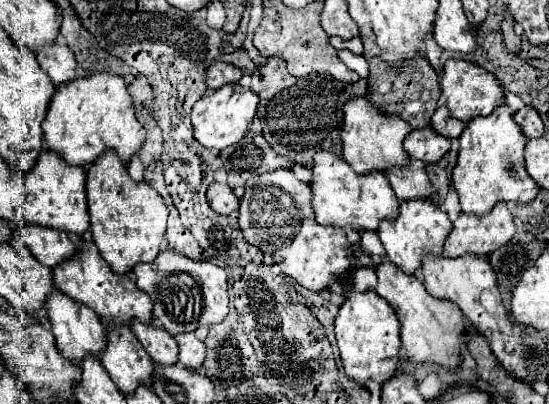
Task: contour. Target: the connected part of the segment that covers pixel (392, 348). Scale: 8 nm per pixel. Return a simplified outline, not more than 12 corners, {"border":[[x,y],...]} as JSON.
{"border":[[375,291],[335,319],[345,375],[383,385],[399,363],[399,319]]}

